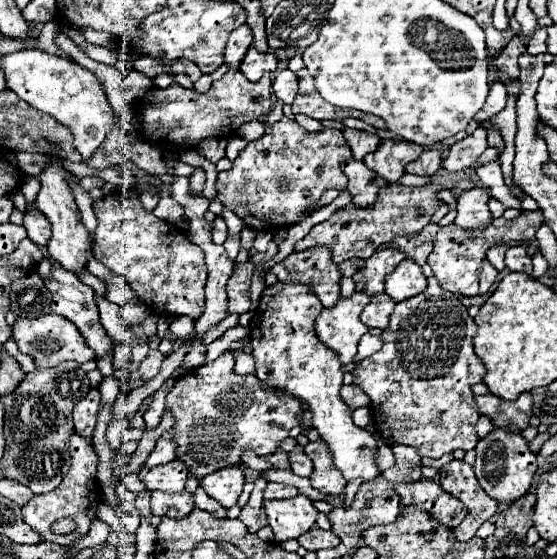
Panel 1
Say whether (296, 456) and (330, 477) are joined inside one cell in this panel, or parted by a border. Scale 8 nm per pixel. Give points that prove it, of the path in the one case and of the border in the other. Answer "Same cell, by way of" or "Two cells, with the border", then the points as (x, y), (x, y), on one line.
Two cells, with the border (303, 448), (304, 452), (312, 459), (313, 462), (313, 472), (312, 475), (309, 477)

